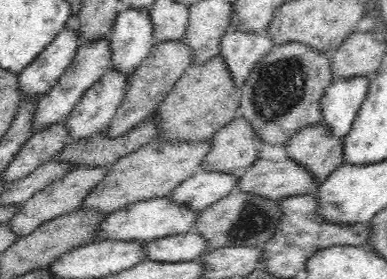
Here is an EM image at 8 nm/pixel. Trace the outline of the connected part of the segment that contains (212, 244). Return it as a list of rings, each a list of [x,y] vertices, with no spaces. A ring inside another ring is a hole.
[[[236,186],[228,196],[224,196],[206,210],[199,212],[194,220],[194,230],[204,236],[209,250],[230,245],[262,248],[278,230],[280,220],[282,220],[282,209],[277,201],[246,193]]]

